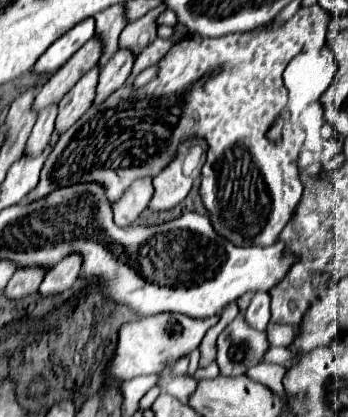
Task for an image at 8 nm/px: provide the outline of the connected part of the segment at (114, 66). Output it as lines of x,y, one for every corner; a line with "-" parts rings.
124,49
116,51
112,61
108,65
104,65
100,71
96,97
94,97
92,105
100,105
110,93
114,93
118,87
122,87
132,65
134,65
134,57
128,51
124,51

